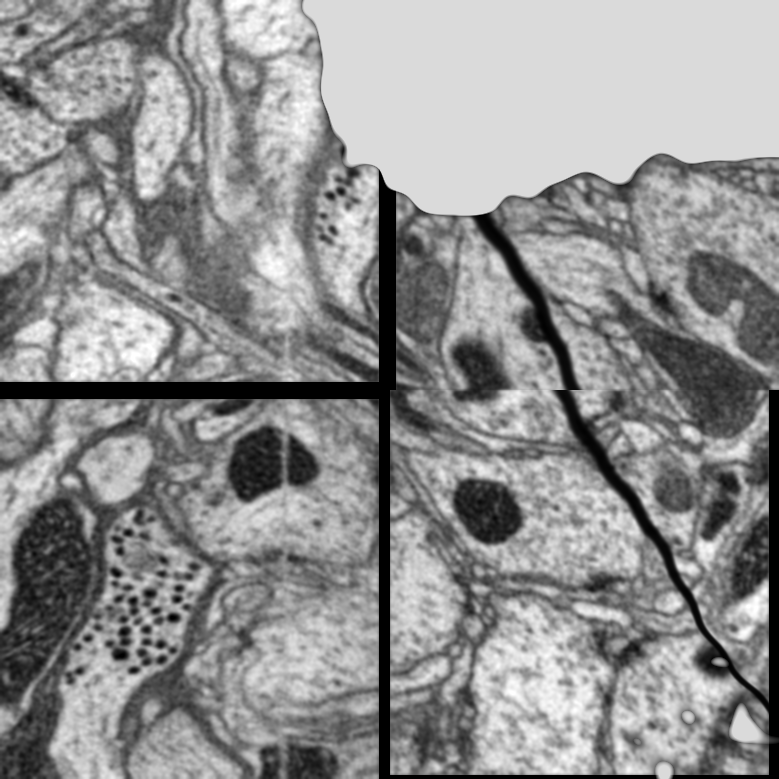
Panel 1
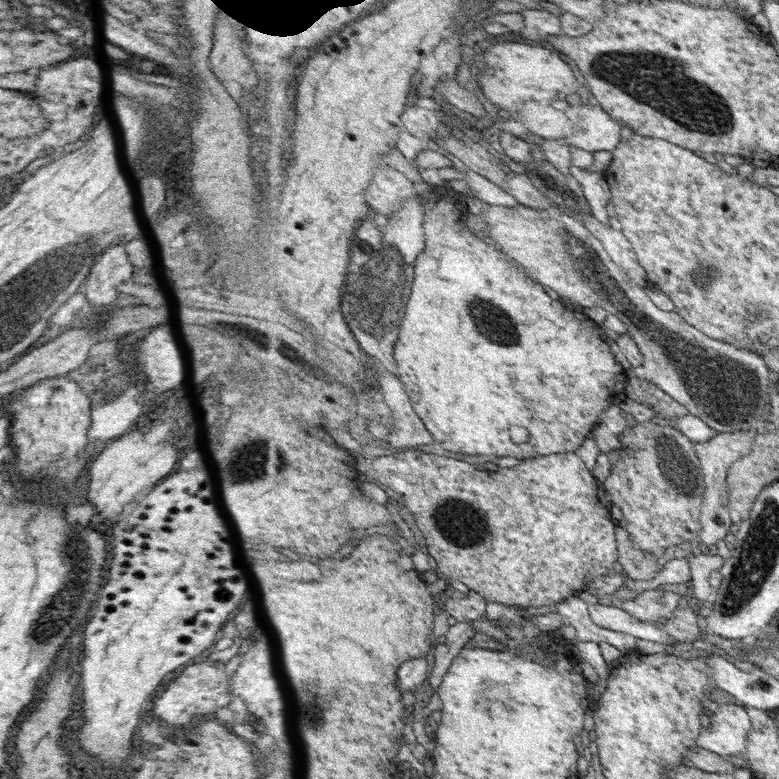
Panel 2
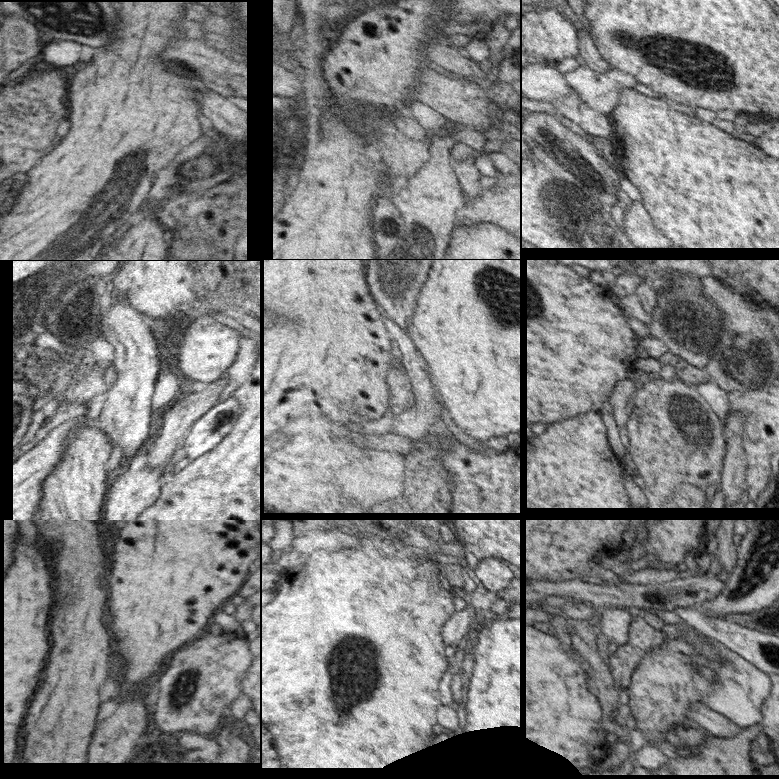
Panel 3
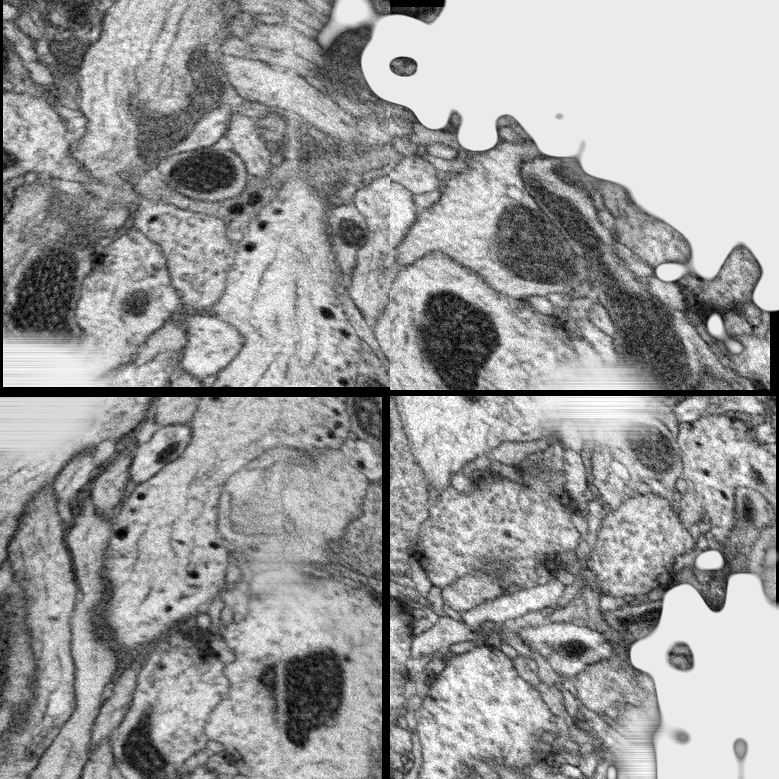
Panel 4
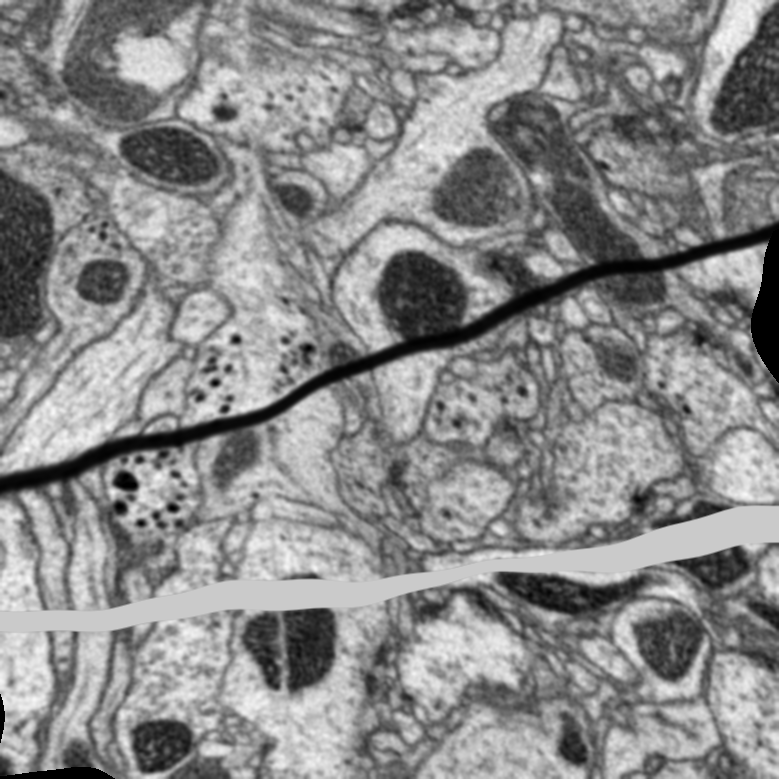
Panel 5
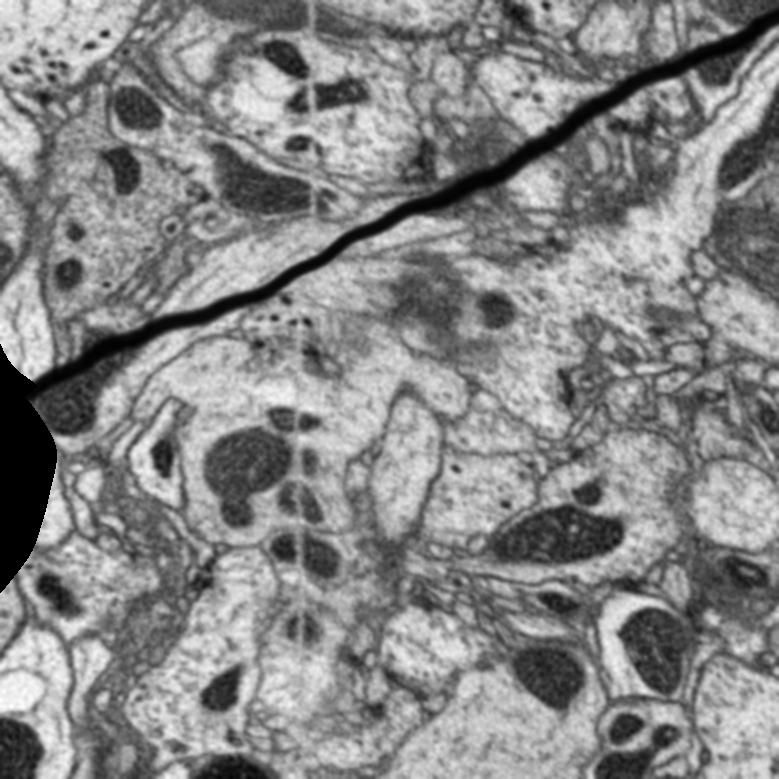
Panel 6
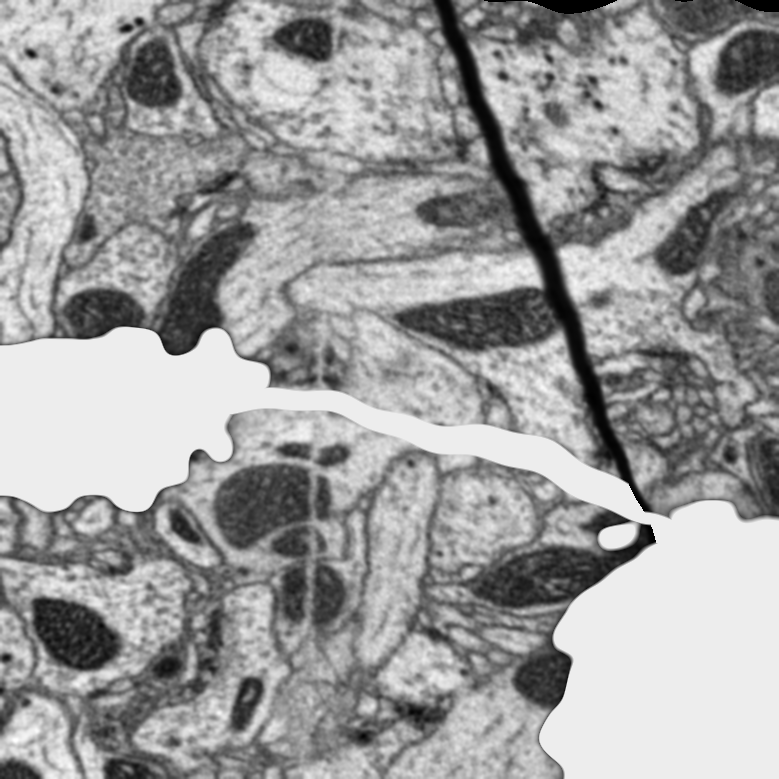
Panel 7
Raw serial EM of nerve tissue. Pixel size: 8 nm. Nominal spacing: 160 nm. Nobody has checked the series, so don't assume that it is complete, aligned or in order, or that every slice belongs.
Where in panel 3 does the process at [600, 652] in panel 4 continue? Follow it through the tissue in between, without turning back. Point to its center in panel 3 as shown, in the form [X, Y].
[617, 622]

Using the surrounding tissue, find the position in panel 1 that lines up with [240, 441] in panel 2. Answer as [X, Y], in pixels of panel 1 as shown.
[254, 442]

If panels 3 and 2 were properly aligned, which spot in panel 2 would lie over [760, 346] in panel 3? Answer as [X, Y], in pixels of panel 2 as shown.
[733, 378]

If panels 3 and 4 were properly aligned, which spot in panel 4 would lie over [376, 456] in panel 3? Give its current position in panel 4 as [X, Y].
[346, 481]

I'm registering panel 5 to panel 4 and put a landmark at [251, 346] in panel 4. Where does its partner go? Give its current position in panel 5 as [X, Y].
[225, 325]

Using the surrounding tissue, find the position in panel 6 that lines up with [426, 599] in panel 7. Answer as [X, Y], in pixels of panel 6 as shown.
[415, 564]

